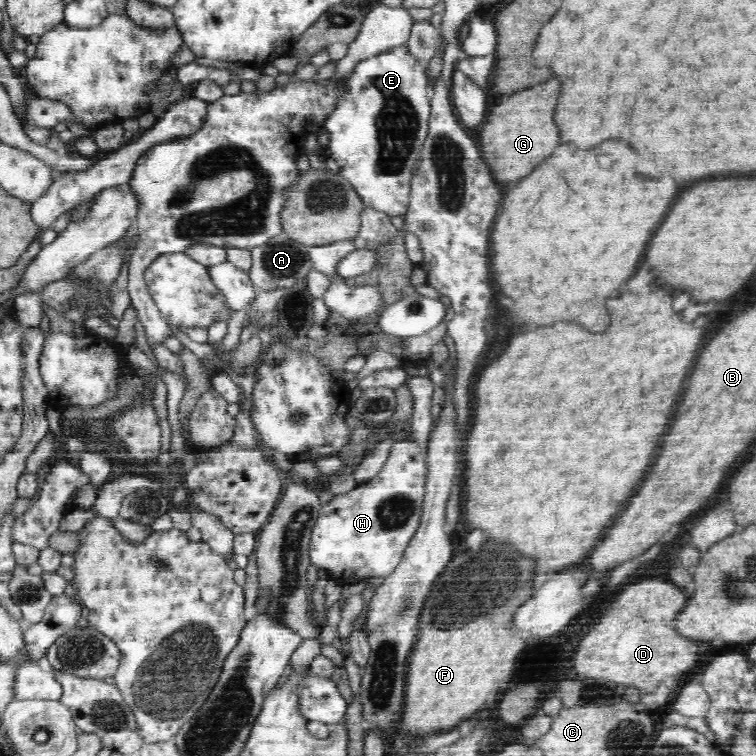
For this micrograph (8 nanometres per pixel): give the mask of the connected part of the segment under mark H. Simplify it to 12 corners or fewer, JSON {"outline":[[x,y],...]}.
{"outline":[[423,447],[321,506],[311,564],[342,588],[392,574],[421,523]]}

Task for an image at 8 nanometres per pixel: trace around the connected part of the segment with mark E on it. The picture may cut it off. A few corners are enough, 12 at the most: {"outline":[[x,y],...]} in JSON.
{"outline":[[361,60],[322,149],[366,207],[404,217],[429,133],[427,64]]}

